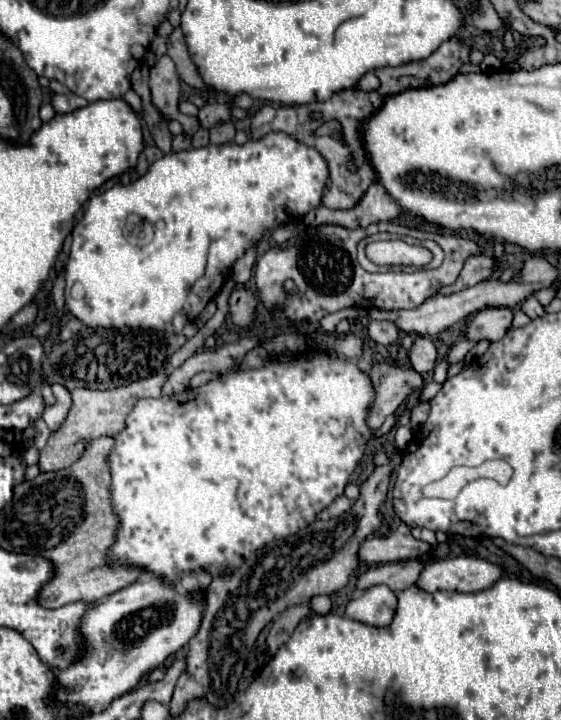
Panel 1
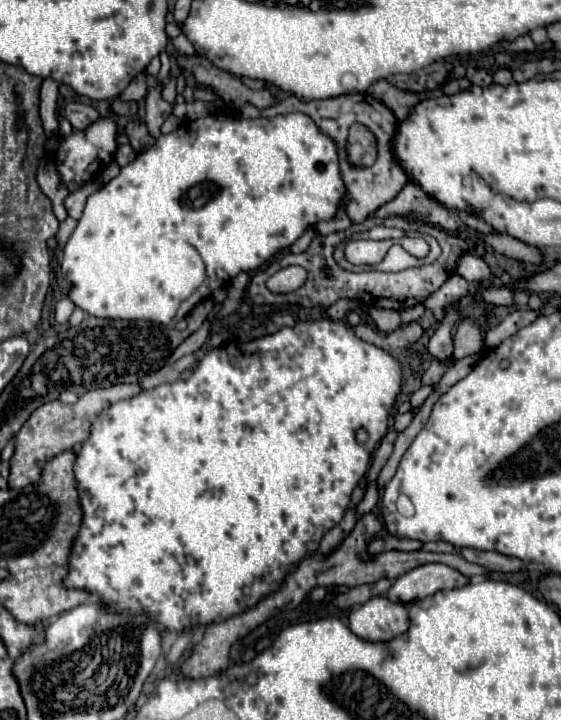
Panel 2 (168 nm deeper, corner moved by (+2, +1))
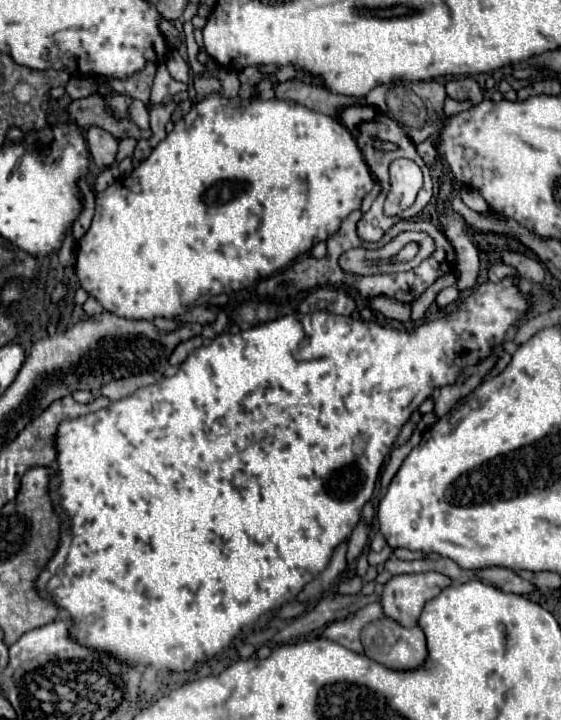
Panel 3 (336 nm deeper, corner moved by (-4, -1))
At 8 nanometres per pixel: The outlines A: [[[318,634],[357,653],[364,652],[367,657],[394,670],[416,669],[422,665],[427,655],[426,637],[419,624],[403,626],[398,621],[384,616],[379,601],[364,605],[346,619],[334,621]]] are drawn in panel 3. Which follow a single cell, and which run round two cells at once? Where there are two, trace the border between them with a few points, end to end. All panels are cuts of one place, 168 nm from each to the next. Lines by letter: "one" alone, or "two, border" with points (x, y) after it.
A: two, border (383, 617), (371, 620), (360, 631), (359, 639), (364, 651)

